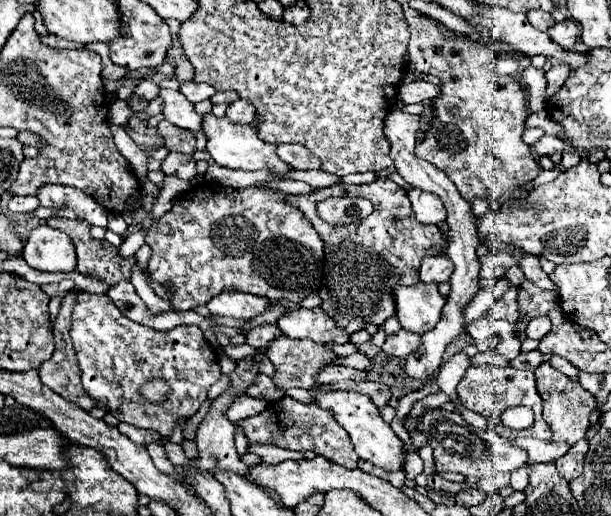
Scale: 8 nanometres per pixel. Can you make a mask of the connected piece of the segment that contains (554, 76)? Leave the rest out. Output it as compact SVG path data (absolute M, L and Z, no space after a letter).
M556 64L550 72L546 72L546 78L548 78L548 86L546 86L546 96L554 96L566 82L570 74L570 66L568 64Z

